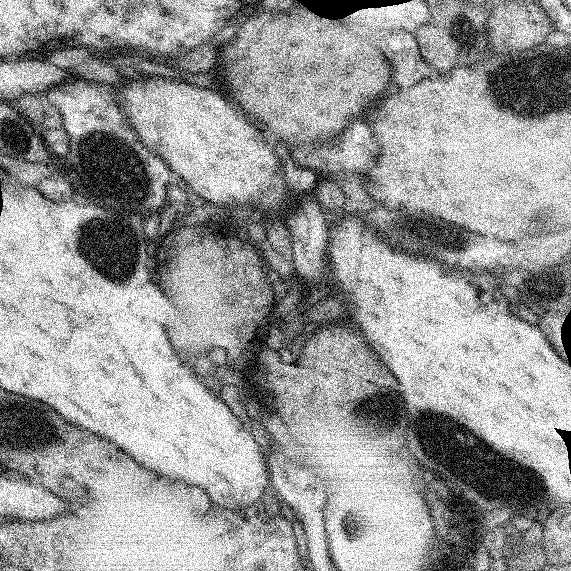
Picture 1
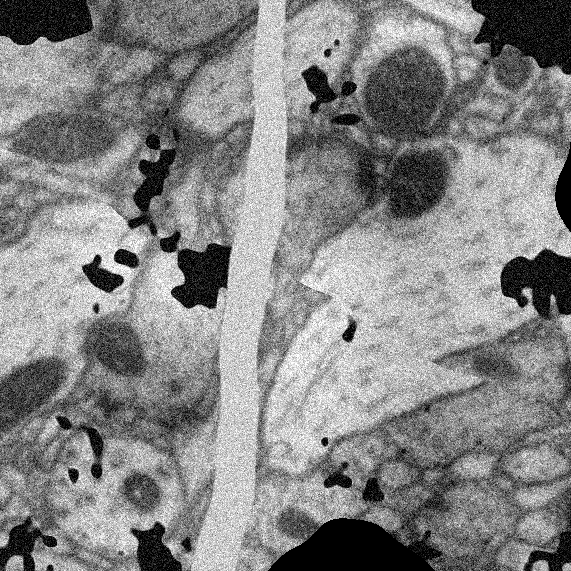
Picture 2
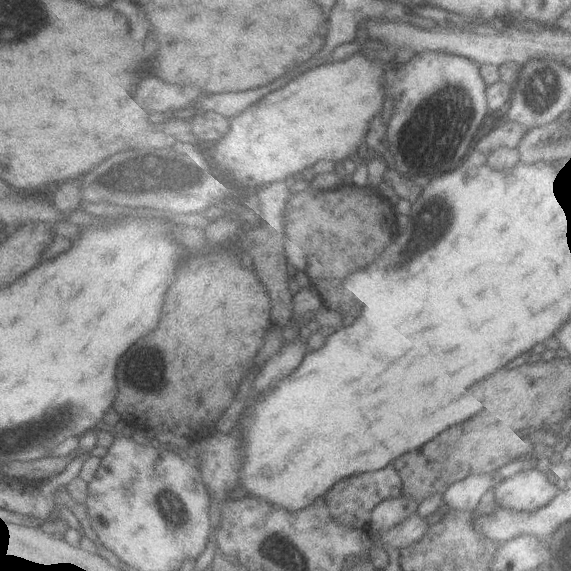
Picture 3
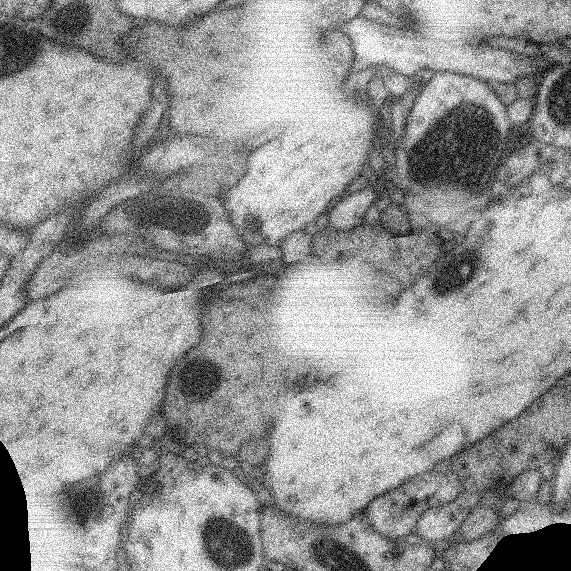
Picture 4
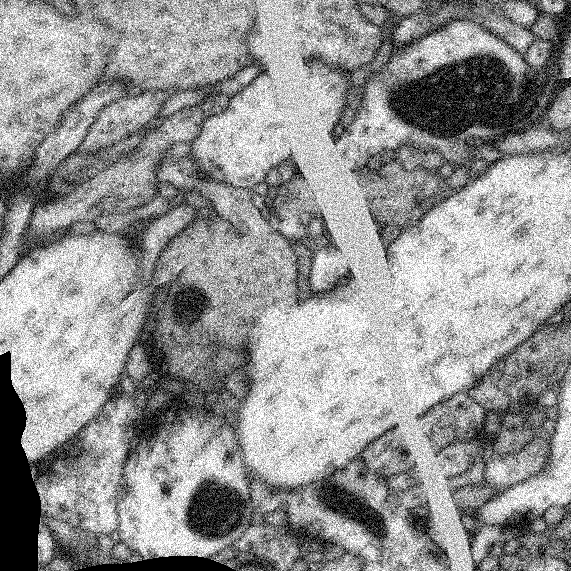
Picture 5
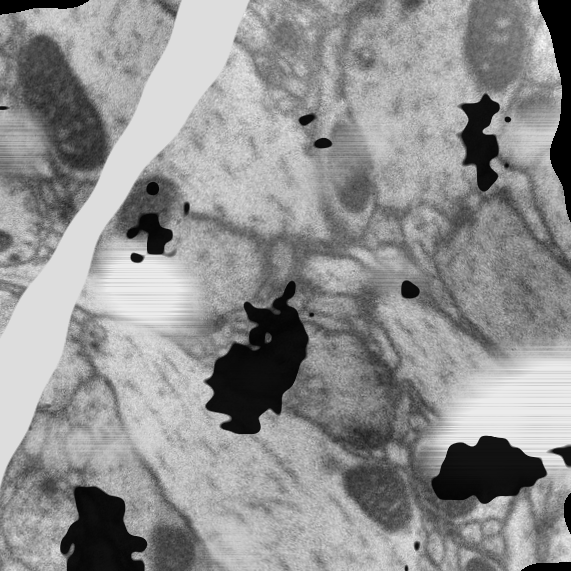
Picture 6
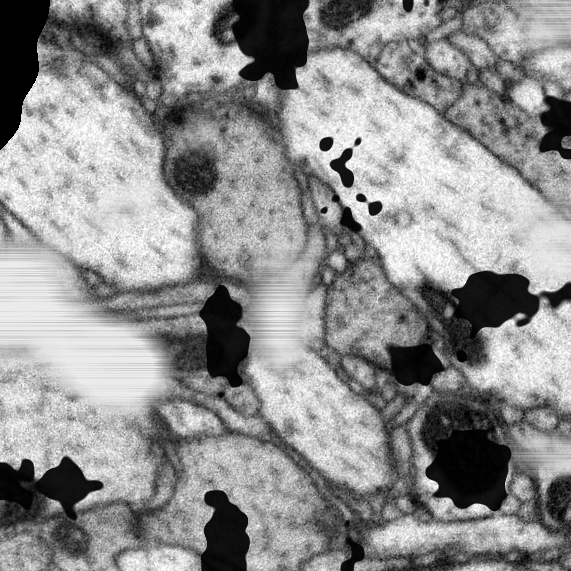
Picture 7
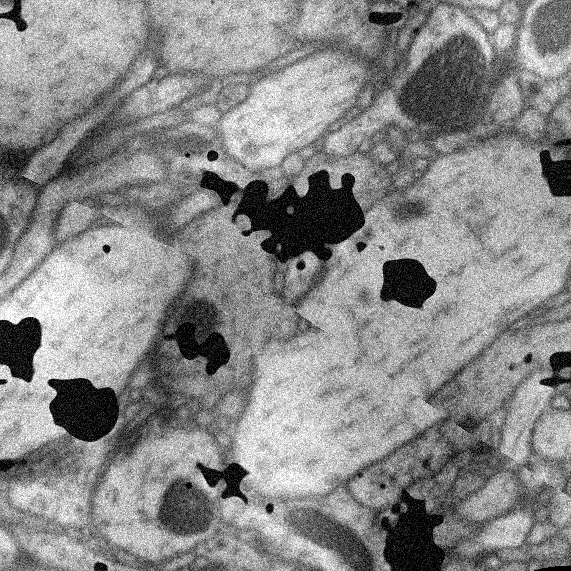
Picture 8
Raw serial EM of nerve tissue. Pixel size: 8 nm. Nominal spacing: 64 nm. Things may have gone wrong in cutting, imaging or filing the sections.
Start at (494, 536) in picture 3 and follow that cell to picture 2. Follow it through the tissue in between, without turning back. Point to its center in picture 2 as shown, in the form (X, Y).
(528, 498)

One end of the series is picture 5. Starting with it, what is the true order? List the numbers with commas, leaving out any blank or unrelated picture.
5, 8, 4, 7, 3, 2, 6, 1

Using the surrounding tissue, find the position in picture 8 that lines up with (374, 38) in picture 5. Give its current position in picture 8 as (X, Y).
(383, 32)

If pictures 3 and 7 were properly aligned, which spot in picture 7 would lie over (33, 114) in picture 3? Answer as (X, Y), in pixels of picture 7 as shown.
(50, 402)

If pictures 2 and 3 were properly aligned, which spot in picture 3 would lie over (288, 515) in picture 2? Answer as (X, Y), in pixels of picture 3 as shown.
(272, 542)

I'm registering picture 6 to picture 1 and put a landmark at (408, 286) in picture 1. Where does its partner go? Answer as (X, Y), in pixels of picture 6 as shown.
(297, 188)

